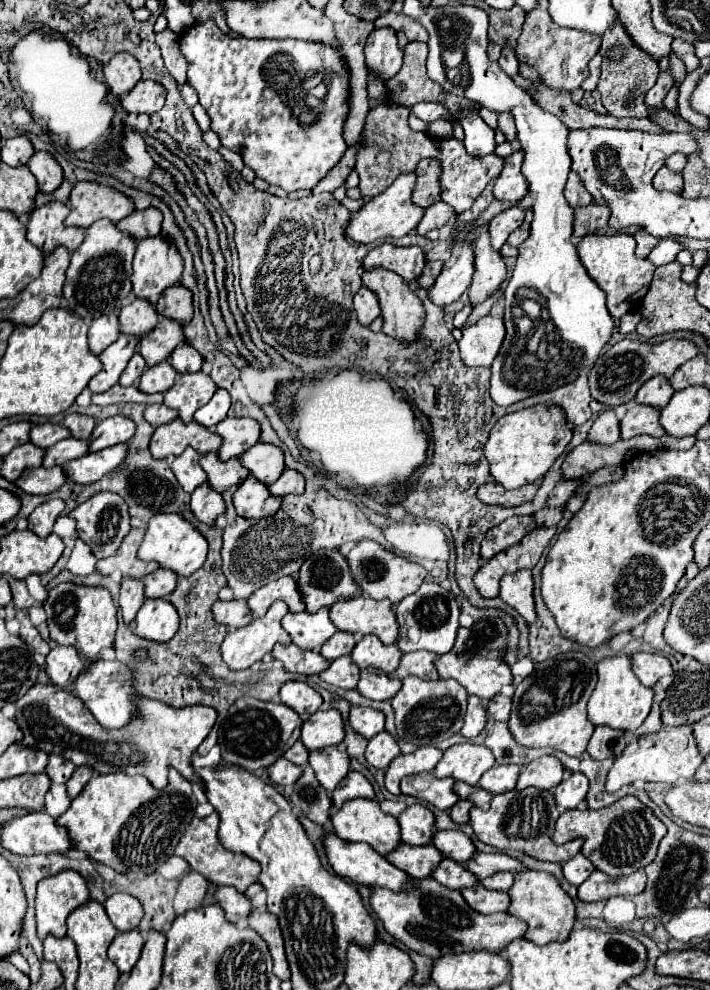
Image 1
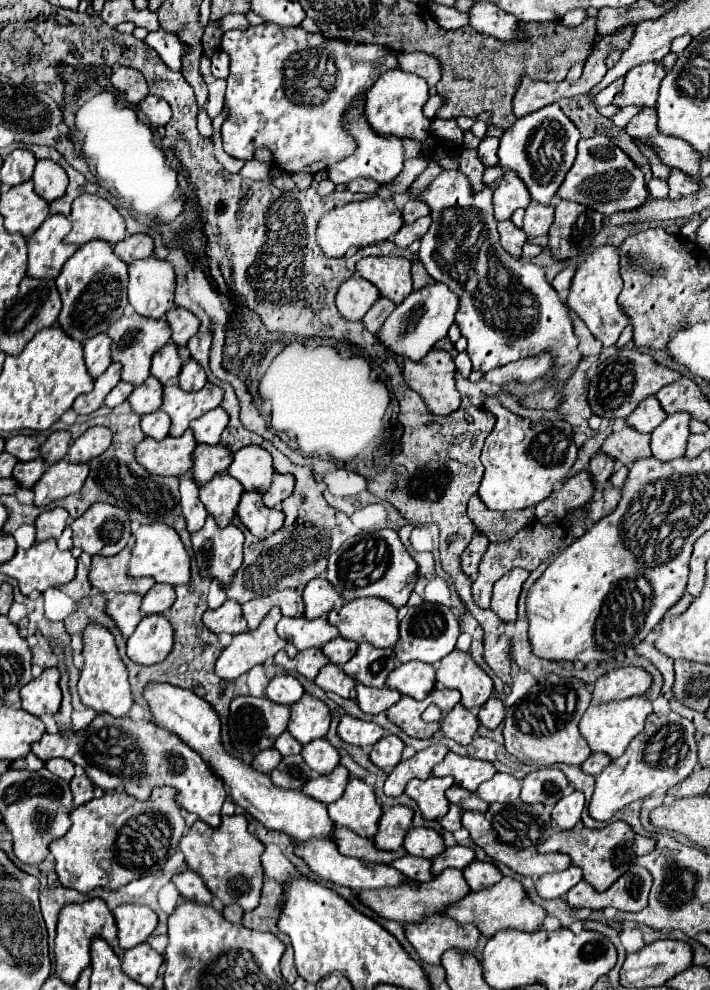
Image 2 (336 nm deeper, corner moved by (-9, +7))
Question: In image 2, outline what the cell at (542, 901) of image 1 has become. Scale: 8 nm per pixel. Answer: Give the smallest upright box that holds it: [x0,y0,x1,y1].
[447,878,547,938]

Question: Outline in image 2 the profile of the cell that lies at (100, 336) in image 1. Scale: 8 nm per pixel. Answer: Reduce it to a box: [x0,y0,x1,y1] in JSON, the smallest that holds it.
[85,332,111,378]

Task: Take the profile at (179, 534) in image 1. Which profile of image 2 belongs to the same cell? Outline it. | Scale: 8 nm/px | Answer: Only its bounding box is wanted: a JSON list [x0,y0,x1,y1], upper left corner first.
[129,524,191,586]

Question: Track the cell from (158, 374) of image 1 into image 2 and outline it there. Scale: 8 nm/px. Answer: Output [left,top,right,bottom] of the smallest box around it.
[129,376,163,416]

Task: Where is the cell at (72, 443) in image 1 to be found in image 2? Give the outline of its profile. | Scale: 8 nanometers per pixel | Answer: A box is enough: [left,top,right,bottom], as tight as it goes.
[13,458,47,488]

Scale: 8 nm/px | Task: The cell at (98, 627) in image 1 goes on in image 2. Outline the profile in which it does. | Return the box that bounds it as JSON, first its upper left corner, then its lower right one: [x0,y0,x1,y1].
[79,622,133,716]

